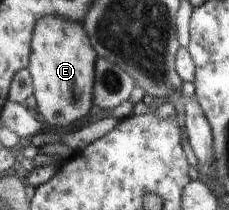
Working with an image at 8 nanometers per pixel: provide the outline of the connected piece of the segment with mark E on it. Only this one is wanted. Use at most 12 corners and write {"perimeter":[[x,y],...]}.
{"perimeter":[[44,16],[30,70],[53,127],[94,108],[99,54],[83,22]]}

